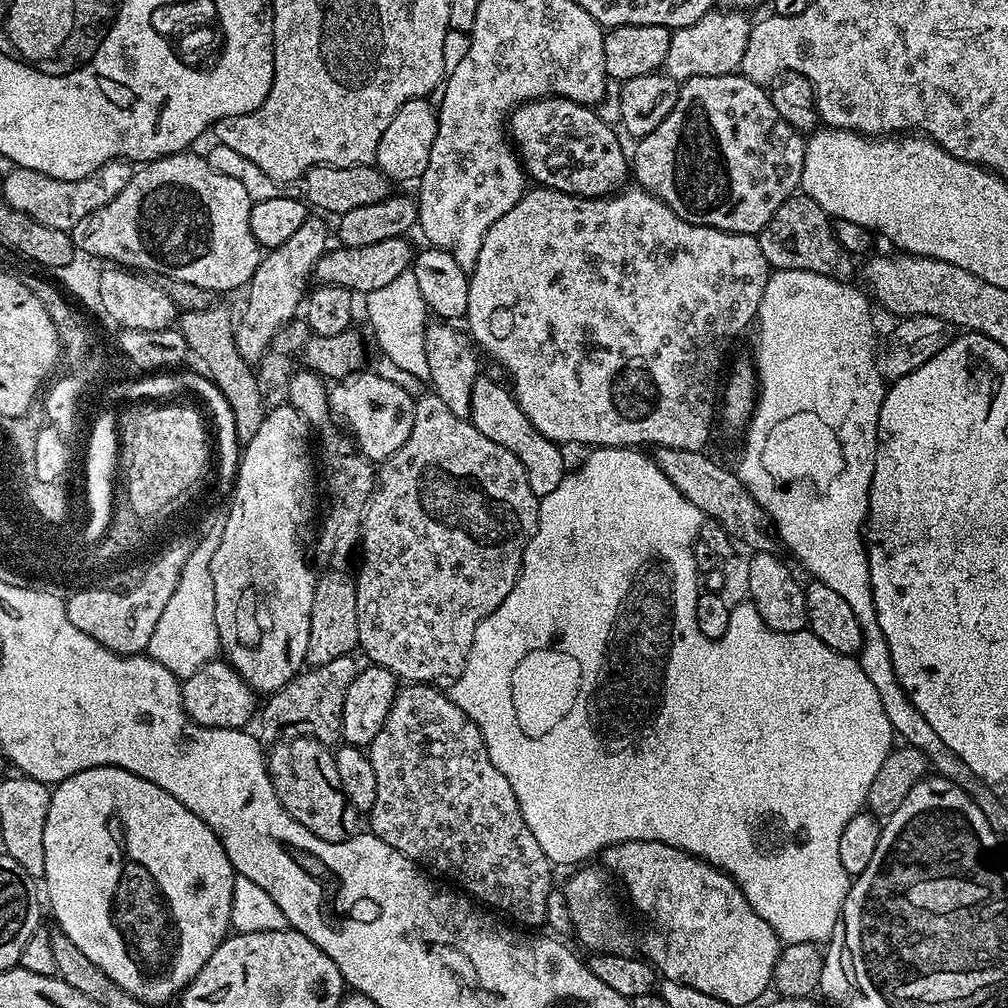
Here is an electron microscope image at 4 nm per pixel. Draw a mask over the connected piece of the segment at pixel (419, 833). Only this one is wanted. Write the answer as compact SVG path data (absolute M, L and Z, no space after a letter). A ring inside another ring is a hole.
M428 682L405 683L396 693L390 714L386 714L386 722L382 722L382 730L378 730L374 742L366 749L370 758L370 766L374 766L374 778L378 778L378 794L374 798L374 806L370 813L371 835L382 838L382 842L386 842L386 846L394 846L394 850L398 850L406 858L416 861L425 869L431 870L433 873L441 872L442 875L457 880L461 884L459 887L469 897L475 898L481 905L495 910L497 913L505 912L509 916L505 916L509 921L520 926L527 926L532 930L539 929L536 927L539 924L543 925L546 921L546 898L550 898L550 894L554 891L554 884L552 884L554 865L546 858L546 854L542 854L542 846L538 846L530 826L526 826L526 822L522 818L522 810L518 806L518 798L514 798L514 790L510 790L510 782L506 782L506 774L502 774L502 770L498 770L498 766L494 766L494 762L490 762L490 754L486 750L482 730L478 730L476 723L448 697L447 691L439 692L436 688L439 687Z

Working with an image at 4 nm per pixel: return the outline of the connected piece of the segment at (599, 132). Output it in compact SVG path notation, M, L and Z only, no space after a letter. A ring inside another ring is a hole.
M545 96L543 100L529 100L527 104L520 104L514 109L510 117L510 140L520 157L525 173L531 179L533 176L537 185L571 196L599 198L611 196L629 183L629 153L624 153L615 130L596 111L595 107L579 104L564 96Z

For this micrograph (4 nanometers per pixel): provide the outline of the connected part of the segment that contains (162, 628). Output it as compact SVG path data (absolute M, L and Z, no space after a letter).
M225 511L212 513L204 524L204 537L195 541L188 553L186 571L180 583L180 591L170 596L166 602L166 610L156 633L150 634L146 652L154 662L162 662L166 670L172 672L172 660L182 660L182 640L184 640L184 677L202 670L206 662L217 659L220 652L220 635L218 622L214 618L214 578L212 577L212 559L214 550L218 550L218 542L222 538L222 530L226 526Z

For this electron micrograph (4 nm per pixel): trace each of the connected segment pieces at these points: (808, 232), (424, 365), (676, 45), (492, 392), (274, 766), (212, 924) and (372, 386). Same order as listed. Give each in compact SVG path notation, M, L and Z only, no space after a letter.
M794 194L778 210L774 218L758 233L762 254L773 269L806 270L814 274L829 276L841 282L851 281L852 260L850 253L840 245L836 229L828 213L818 206L809 196Z
M406 271L398 274L394 282L389 282L387 286L381 286L379 290L367 293L364 308L368 311L368 324L372 327L372 336L376 339L376 344L380 347L378 350L380 356L385 356L401 370L414 374L415 377L427 382L430 378L430 365L426 358L426 338L424 329L430 323L430 313L426 302L422 298L422 290L418 287L418 278L414 278L412 271Z
M713 10L690 26L675 29L670 38L670 50L666 53L663 71L678 82L703 76L733 75L746 54L753 26L753 21L744 16L747 15L740 10Z
M487 374L476 377L474 390L470 394L470 419L472 425L490 442L498 442L498 446L506 446L510 454L514 454L522 462L526 470L526 478L530 482L530 490L534 490L537 498L551 494L562 482L566 474L564 468L564 456L561 445L546 438L538 430L534 430L534 424L526 414L522 414L522 406L518 406L515 396L507 387L504 388L496 380L491 380Z
M293 736L271 745L266 756L268 776L280 799L280 805L310 834L326 842L342 842L357 835L356 819L358 813L349 804L338 779L338 766L333 749L327 744L320 744L308 736Z
M91 768L75 772L60 784L52 788L50 798L50 814L46 814L46 866L43 883L48 883L46 904L52 907L52 916L56 919L55 927L66 934L74 942L74 946L82 950L102 973L108 975L118 986L149 1006L164 1004L167 1000L175 1001L190 981L210 962L210 954L218 950L218 946L229 935L232 928L232 895L234 882L238 875L232 867L230 858L222 846L222 842L214 834L198 814L186 810L174 794L166 794L162 786L154 786L154 782L146 782L146 778L138 778L138 774L130 774L125 768Z
M375 370L351 372L333 383L328 388L328 406L333 417L350 433L360 455L373 462L389 460L402 442L410 438L410 430L414 428L416 400L394 382L380 377Z

